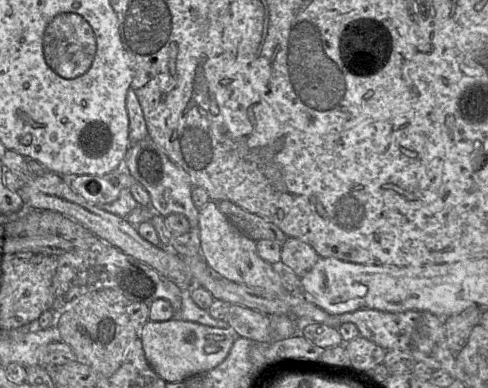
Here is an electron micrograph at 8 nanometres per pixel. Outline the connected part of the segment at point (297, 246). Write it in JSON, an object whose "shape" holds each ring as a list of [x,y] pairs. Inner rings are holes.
{"shape":[[[287,238],[282,243],[281,263],[302,277],[309,272],[321,257],[307,243],[294,238]]]}

